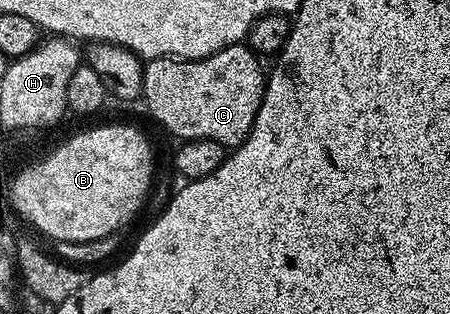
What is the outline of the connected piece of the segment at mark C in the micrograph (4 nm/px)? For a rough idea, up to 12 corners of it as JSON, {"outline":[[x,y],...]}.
{"outline":[[247,43],[144,64],[142,101],[168,132],[231,150],[262,106]]}

